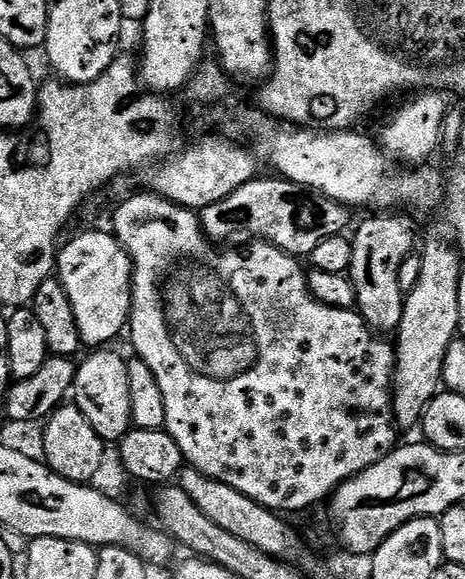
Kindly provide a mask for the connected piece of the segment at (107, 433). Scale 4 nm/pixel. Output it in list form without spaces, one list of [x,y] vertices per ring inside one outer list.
[[[94,350],[83,364],[77,365],[72,389],[73,403],[88,418],[88,426],[96,430],[103,442],[120,442],[132,431],[132,394],[130,393],[130,364],[122,361],[118,352]]]

